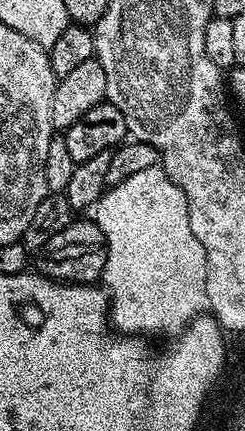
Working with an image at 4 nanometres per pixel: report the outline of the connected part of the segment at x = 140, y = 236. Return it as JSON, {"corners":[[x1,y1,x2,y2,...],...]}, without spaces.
{"corners":[[160,166,142,169,140,173,109,187,95,204,95,221,107,241,107,265,103,287,109,297,109,322,122,335,173,337,185,330,205,311,204,285,209,276,203,245,191,233,187,197,167,177]]}

